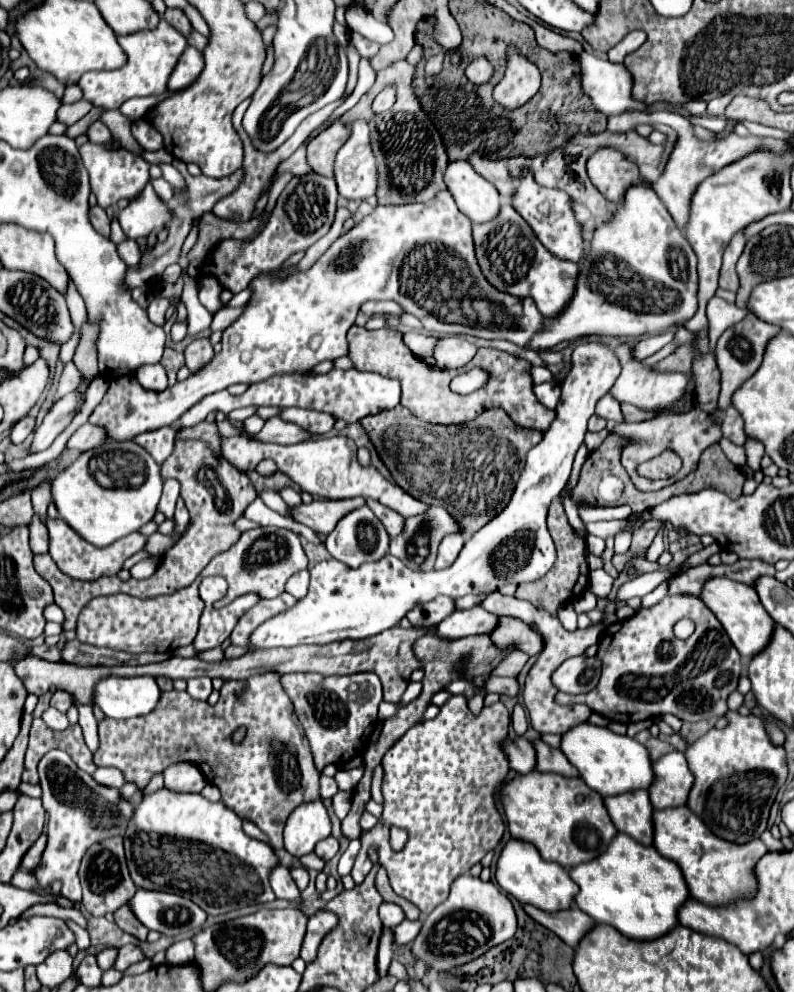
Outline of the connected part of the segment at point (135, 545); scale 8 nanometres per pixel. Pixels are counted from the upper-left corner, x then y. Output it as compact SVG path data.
M47 516L45 526L49 530L49 546L51 546L49 554L51 554L51 558L55 560L55 564L59 566L61 572L65 572L67 576L77 578L77 580L95 580L95 578L101 578L101 576L115 576L129 556L143 550L145 540L147 540L145 536L135 532L135 534L119 538L111 546L95 548L93 544L87 544L75 530L71 530L71 526L61 516L57 516L57 518Z

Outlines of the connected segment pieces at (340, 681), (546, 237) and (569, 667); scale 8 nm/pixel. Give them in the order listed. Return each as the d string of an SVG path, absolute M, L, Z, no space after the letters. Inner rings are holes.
M373 672L353 676L321 676L321 674L283 674L283 688L295 704L295 712L305 728L313 750L315 768L321 772L327 764L343 766L355 756L361 756L377 726L377 708L383 700L379 676ZM351 686L357 690L351 692Z
M523 168L519 174L519 186L513 192L513 206L523 216L523 220L533 228L535 236L541 240L541 244L555 256L563 260L577 262L583 256L583 238L581 238L581 226L573 216L571 200L561 190L549 190L539 186L533 180L533 174L529 168Z
M577 656L565 660L553 672L553 684L567 694L585 694L595 688L601 676L601 660Z

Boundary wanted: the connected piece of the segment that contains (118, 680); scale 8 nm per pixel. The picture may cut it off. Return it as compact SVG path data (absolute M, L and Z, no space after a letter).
M107 676L95 684L93 706L107 718L127 720L149 714L159 700L159 686L151 676Z

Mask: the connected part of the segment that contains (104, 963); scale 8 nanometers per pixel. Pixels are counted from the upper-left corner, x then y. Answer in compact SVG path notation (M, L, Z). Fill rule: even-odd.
M115 948L99 950L99 952L95 954L95 958L97 958L97 966L99 966L101 970L109 970L109 968L111 968L111 962L115 962L115 954L117 954Z

